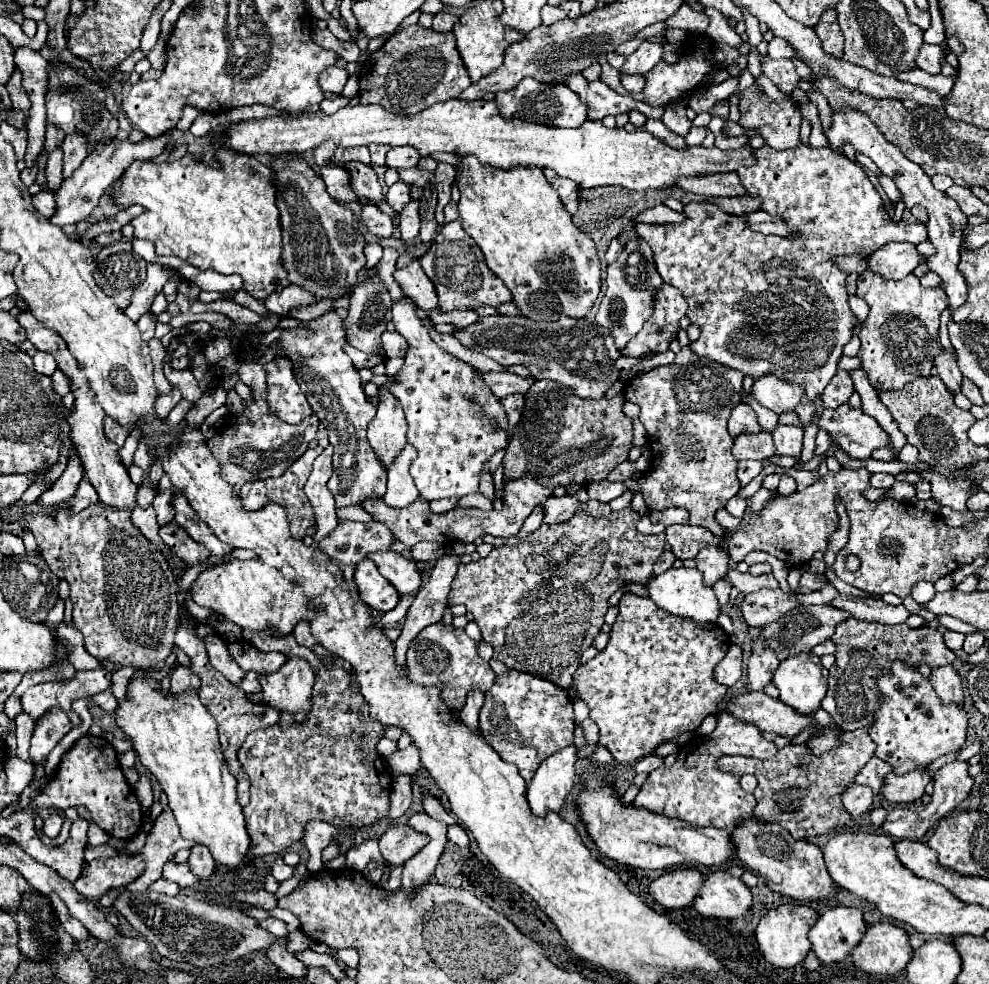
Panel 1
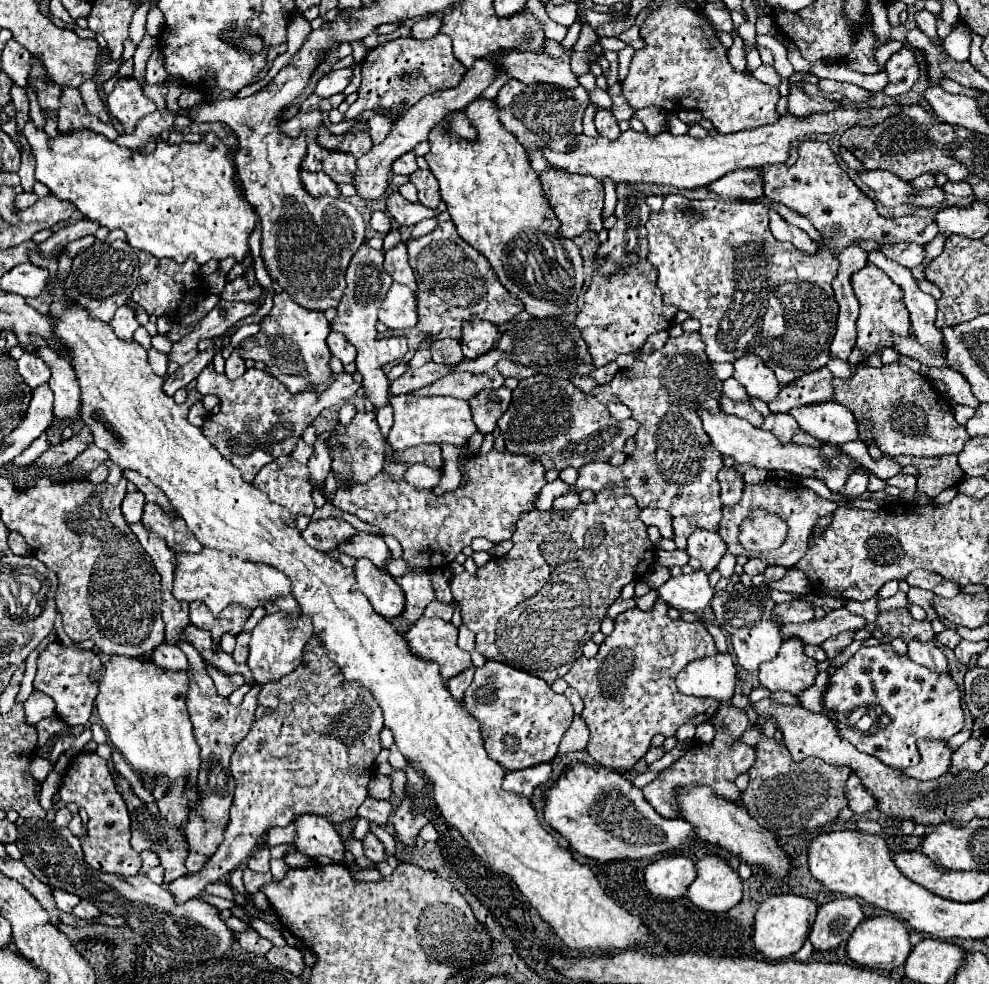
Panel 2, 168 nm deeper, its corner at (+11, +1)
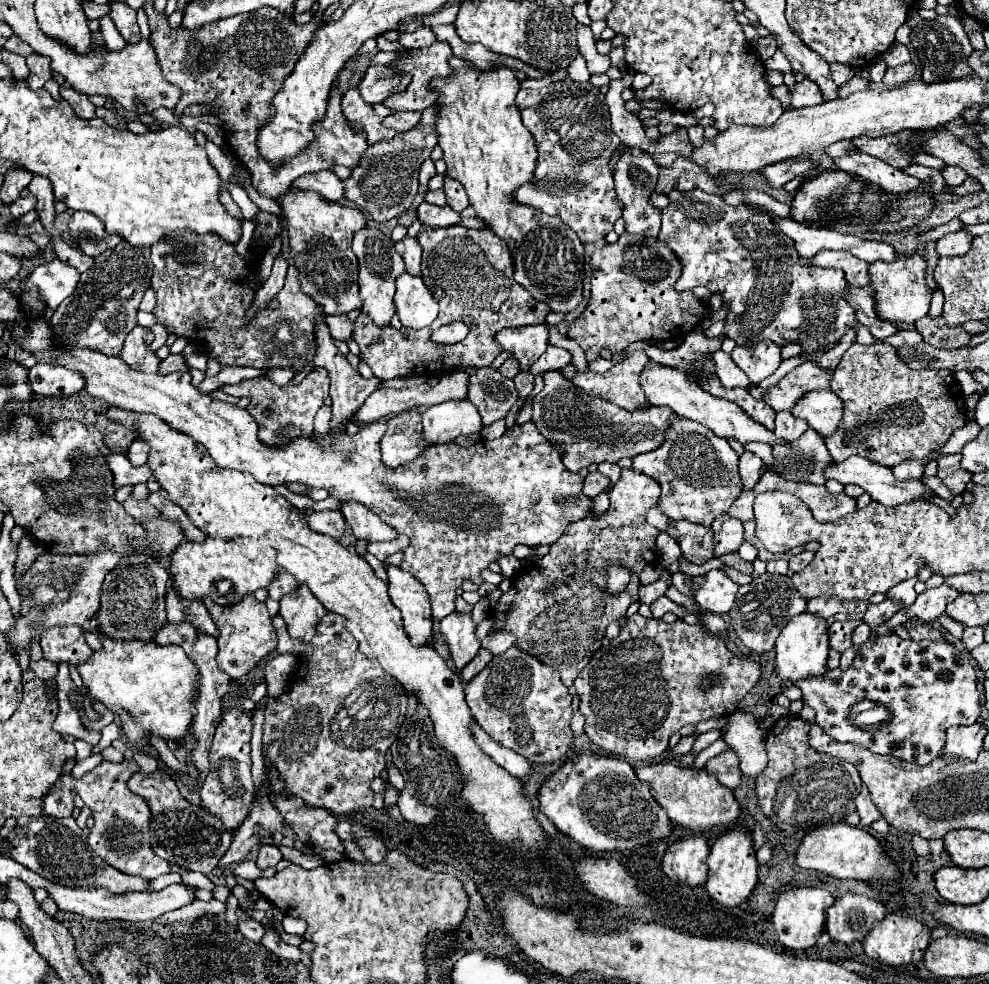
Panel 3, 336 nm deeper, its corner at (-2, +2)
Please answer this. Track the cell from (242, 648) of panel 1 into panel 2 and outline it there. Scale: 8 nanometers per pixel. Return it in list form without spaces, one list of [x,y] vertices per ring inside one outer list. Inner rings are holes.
[[[241,632],[238,634],[236,638],[236,645],[235,645],[235,651],[231,653],[233,655],[233,659],[235,659],[235,663],[245,663],[247,660],[247,655],[249,651],[249,645],[248,645],[248,637],[244,635],[251,635],[251,632]]]

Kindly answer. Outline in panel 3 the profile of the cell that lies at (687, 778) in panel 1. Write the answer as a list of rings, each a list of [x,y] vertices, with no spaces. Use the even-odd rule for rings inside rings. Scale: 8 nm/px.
[[[722,752],[708,760],[706,772],[716,776],[726,788],[736,788],[740,784],[740,768],[738,768],[738,756],[734,752]]]

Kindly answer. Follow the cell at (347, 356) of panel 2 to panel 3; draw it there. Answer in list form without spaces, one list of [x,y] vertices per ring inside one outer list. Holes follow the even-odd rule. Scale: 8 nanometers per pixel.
[[[346,314],[338,316],[326,316],[326,324],[330,328],[330,334],[334,340],[348,340],[354,330],[354,322]]]

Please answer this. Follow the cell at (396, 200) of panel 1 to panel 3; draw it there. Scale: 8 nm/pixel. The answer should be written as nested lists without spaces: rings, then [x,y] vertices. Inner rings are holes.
[[[422,202],[418,206],[418,220],[428,228],[448,228],[462,222],[460,214],[450,206],[432,206],[428,202]]]

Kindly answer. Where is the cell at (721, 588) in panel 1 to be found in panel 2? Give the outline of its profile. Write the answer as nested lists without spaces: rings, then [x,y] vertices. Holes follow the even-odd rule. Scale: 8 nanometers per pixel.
[[[727,553],[727,555],[721,559],[721,563],[717,565],[717,571],[721,573],[721,577],[729,579],[729,577],[733,575],[733,567],[735,567],[735,557]]]

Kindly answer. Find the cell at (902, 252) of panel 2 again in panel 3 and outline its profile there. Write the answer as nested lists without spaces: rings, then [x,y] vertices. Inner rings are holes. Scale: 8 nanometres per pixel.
[[[960,230],[954,234],[946,234],[938,240],[936,250],[940,256],[964,256],[972,246],[972,234]]]

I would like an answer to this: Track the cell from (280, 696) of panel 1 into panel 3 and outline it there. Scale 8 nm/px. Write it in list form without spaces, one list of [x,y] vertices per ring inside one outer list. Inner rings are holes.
[[[300,584],[296,594],[288,594],[288,598],[280,600],[280,614],[286,620],[292,638],[308,640],[316,632],[316,624],[326,610],[322,602],[304,584]]]

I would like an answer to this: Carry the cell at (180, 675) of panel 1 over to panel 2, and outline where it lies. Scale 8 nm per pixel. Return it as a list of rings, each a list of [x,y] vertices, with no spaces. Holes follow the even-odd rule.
[[[161,643],[151,653],[151,657],[153,657],[153,663],[165,671],[187,671],[189,669],[189,663],[183,651],[179,651],[175,645],[169,645],[169,643]]]

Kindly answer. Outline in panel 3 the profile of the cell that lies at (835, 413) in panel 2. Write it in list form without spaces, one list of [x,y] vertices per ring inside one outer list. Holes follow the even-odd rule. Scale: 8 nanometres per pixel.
[[[814,390],[804,394],[804,398],[800,398],[792,410],[792,416],[806,420],[810,428],[814,428],[824,438],[836,430],[842,414],[844,402],[832,394],[832,390]]]

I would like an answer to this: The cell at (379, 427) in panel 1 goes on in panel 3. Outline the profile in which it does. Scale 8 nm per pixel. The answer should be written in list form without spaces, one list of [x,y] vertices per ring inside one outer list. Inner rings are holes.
[[[374,224],[364,226],[354,234],[354,254],[360,264],[360,298],[364,300],[362,312],[366,312],[374,324],[386,326],[396,312],[394,306],[394,280],[404,272],[404,260],[394,250],[392,238],[384,236]]]

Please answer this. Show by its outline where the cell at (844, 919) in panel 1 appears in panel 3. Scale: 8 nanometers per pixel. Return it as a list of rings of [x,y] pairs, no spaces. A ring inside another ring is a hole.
[[[846,894],[826,912],[826,930],[832,940],[852,944],[862,940],[876,922],[886,916],[886,906],[878,900]]]

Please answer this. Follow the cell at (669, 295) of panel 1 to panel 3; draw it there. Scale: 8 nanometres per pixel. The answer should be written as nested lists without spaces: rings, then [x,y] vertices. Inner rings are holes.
[[[622,234],[618,242],[606,244],[592,254],[590,270],[590,302],[570,324],[566,334],[580,344],[588,362],[598,358],[602,348],[610,348],[612,354],[618,354],[636,340],[682,340],[710,318],[710,306],[696,298],[692,290],[674,290],[674,284],[680,278],[680,260],[676,260],[676,254],[658,238]],[[662,268],[666,268],[666,272]]]

